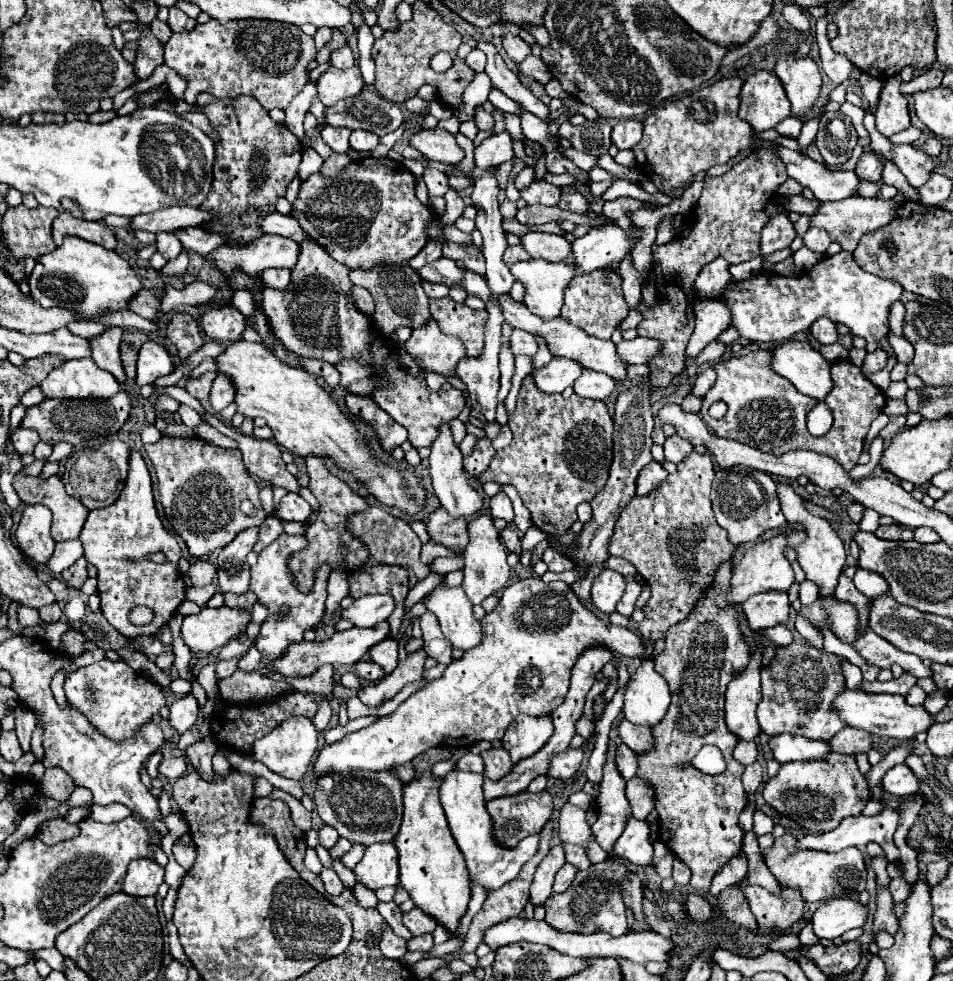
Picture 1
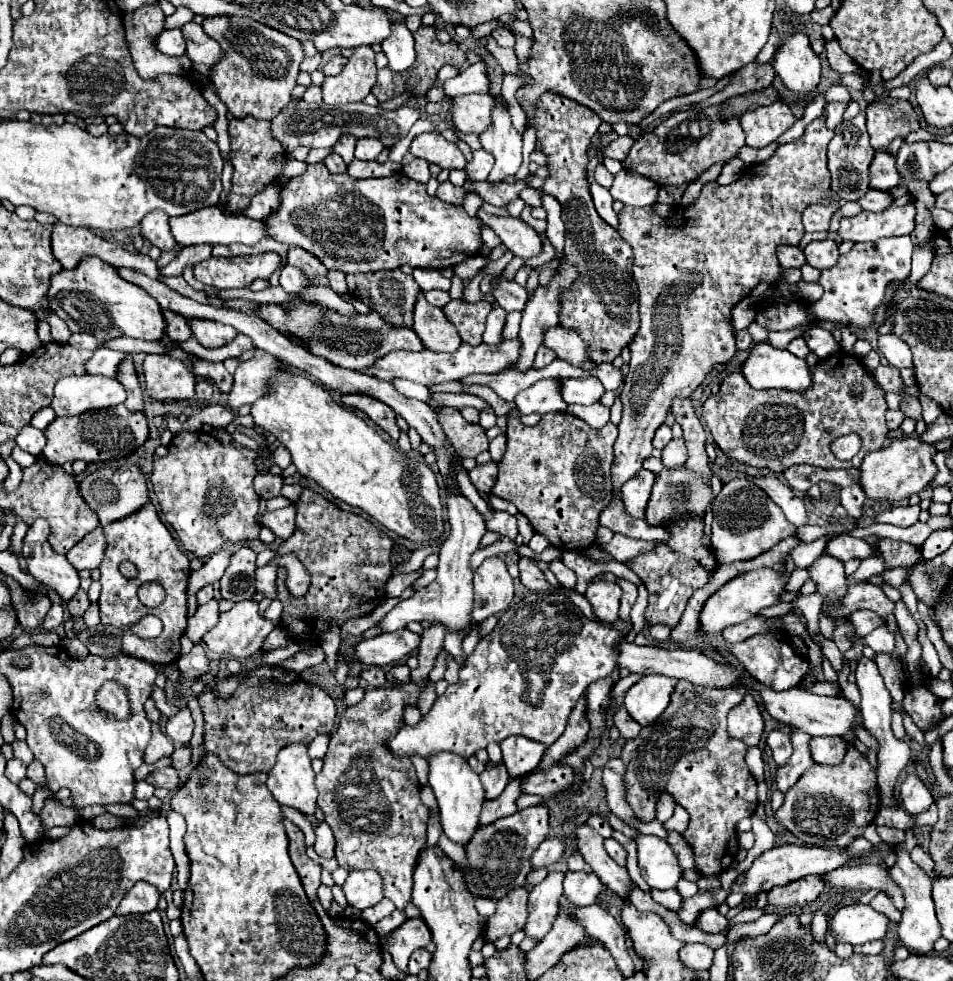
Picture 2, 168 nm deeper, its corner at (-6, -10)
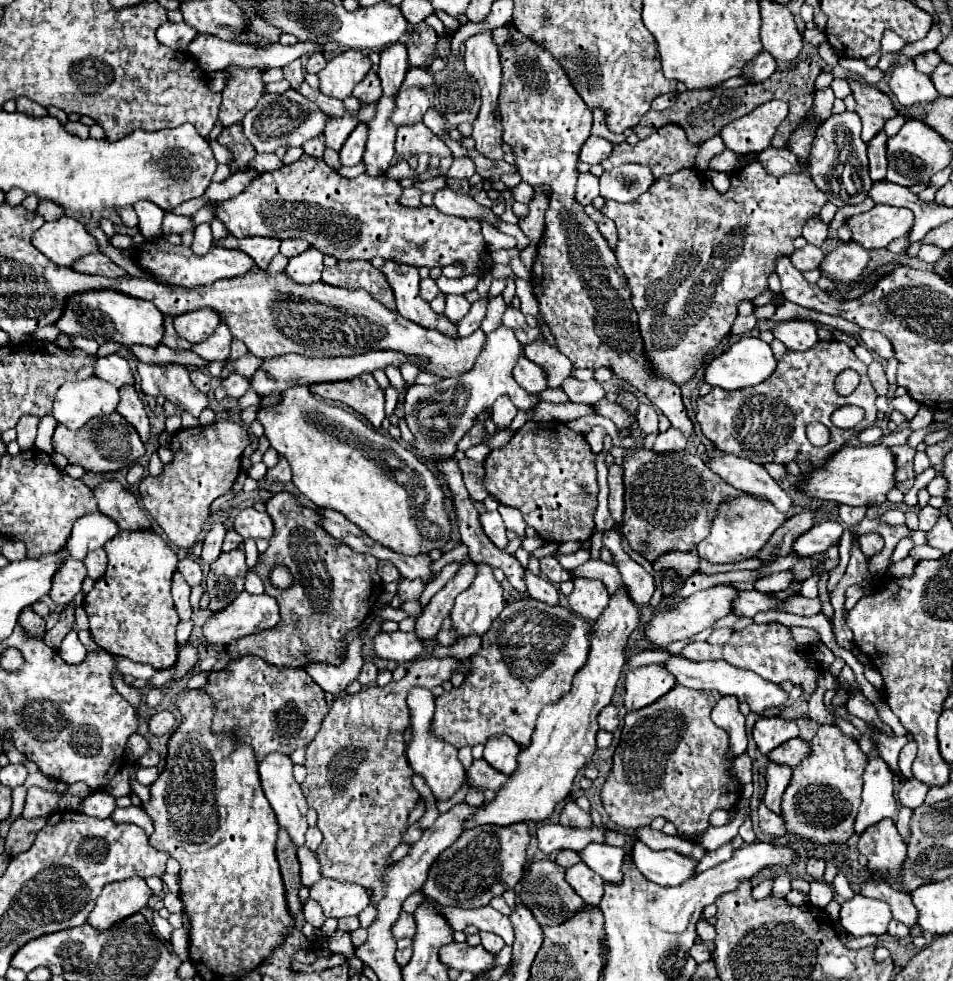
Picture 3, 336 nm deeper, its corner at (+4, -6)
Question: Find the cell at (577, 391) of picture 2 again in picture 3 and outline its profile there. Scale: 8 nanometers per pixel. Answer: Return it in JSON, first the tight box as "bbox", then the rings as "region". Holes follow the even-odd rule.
{"bbox":[513,356,547,394],"region":[[[521,356],[521,360],[517,360],[517,366],[513,368],[513,378],[517,380],[519,386],[523,386],[531,394],[543,392],[547,388],[547,378],[545,378],[545,372],[541,370],[541,366],[527,360],[525,356]]]}

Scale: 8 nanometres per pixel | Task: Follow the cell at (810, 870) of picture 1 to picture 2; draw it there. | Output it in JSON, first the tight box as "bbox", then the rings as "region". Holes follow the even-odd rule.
{"bbox":[821,864,905,911],"region":[[[857,864],[857,866],[841,866],[831,874],[821,876],[821,880],[833,890],[883,890],[890,896],[894,906],[902,911],[905,900],[901,888],[895,886],[889,872],[877,864]]]}

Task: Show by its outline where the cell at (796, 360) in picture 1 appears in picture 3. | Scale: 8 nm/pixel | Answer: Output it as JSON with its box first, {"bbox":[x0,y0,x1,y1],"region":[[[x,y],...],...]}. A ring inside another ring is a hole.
{"bbox":[705,336,775,392],"region":[[[745,336],[739,342],[735,342],[727,352],[713,356],[713,360],[707,362],[705,382],[711,388],[723,388],[723,390],[731,392],[731,390],[761,384],[763,380],[767,380],[773,374],[773,370],[775,370],[775,358],[773,358],[769,344],[765,344],[763,340],[759,340],[755,336]]]}

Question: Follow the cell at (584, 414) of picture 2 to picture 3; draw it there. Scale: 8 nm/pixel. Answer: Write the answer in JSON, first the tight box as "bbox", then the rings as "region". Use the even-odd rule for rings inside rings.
{"bbox":[585,426,607,454],"region":[[[595,426],[595,428],[585,436],[585,440],[589,442],[589,446],[591,446],[591,450],[593,450],[595,454],[599,454],[599,452],[603,450],[603,440],[605,440],[605,436],[607,436],[607,432],[605,432],[603,426]]]}

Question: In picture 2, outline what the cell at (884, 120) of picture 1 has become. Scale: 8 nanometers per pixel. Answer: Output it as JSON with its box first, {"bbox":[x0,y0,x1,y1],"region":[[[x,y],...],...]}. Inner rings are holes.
{"bbox":[867,98,919,150],"region":[[[887,98],[867,106],[867,130],[871,146],[883,150],[895,138],[905,138],[909,132],[919,130],[919,120],[911,102]]]}

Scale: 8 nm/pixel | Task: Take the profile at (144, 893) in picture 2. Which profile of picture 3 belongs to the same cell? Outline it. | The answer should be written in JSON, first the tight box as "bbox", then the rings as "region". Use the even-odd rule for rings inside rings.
{"bbox":[87,876,153,932],"region":[[[137,876],[105,884],[99,898],[95,900],[95,908],[89,914],[87,924],[101,932],[109,930],[115,922],[121,922],[145,908],[151,896],[153,892],[145,884],[145,880]]]}

